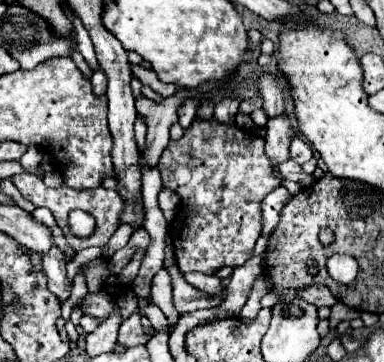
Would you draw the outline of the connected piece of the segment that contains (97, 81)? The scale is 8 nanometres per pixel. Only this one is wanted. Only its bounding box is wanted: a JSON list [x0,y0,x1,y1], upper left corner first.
[90,70,106,96]

